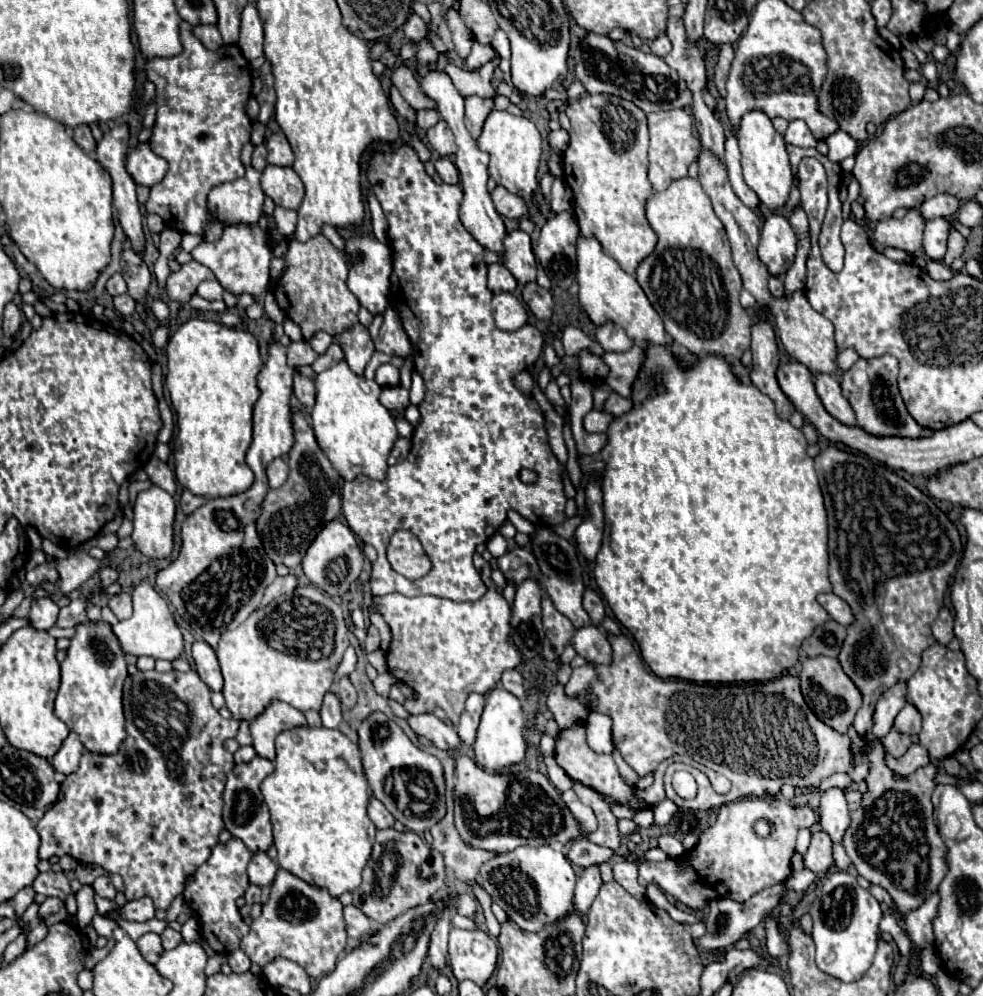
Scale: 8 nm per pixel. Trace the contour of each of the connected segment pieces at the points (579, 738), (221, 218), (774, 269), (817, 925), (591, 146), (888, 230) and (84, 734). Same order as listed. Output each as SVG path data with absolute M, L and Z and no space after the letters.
M575 724L575 726L567 728L567 730L561 730L561 734L559 734L559 738L557 738L555 760L557 760L557 764L569 774L571 780L577 780L577 782L581 782L581 784L585 784L585 786L589 786L589 788L593 788L593 790L603 792L603 794L609 794L609 796L613 796L615 800L619 800L621 804L631 806L631 808L647 808L647 806L655 806L657 802L665 800L663 774L665 774L665 768L667 768L671 762L677 762L677 760L679 760L679 762L685 762L685 764L691 764L691 766L699 768L703 774L707 774L707 778L711 780L715 792L719 792L719 794L727 794L729 788L731 788L731 782L729 782L723 774L719 774L719 772L715 772L715 770L711 770L711 768L707 768L707 766L703 766L703 764L697 764L695 760L691 760L691 758L687 758L687 756L671 756L671 758L667 758L665 762L661 762L659 768L655 770L655 780L653 780L653 784L651 784L647 790L629 788L629 786L621 780L613 756L611 756L611 754L597 754L597 752L593 752L593 750L587 746L587 740L585 740L585 728L583 728L581 724Z
M249 166L243 178L215 186L207 198L211 222L221 222L223 226L257 224L265 200L265 194L259 186L259 176L261 172Z
M769 216L761 230L759 258L773 276L781 276L789 270L795 258L795 232L785 216Z
M831 872L821 880L821 890L811 906L813 916L813 940L817 946L815 964L821 972L841 980L859 980L873 964L873 956L879 940L879 922L883 912L879 902L857 884L855 876L849 872Z
M583 94L575 102L567 106L567 116L571 120L571 142L563 152L563 180L573 190L575 198L575 216L583 236L599 238L603 250L617 260L617 264L633 274L643 258L647 258L655 244L657 234L649 226L645 218L645 202L653 194L653 186L647 178L647 148L649 148L649 132L647 132L647 116L633 102L623 100L613 94Z
M911 208L903 220L883 220L873 230L873 248L881 254L885 248L897 248L915 254L923 240L923 216Z
M87 622L77 626L77 634L71 638L71 646L67 650L67 658L61 664L61 688L55 700L55 714L79 734L83 746L95 754L117 754L119 746L123 744L125 732L125 718L123 718L123 704L121 704L121 688L127 678L127 664L125 654L119 646L119 640L111 632L111 626L105 622Z

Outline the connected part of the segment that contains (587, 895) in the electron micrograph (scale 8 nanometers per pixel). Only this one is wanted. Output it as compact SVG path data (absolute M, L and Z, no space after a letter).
M593 864L589 868L583 870L583 874L577 878L577 884L575 884L575 910L579 914L585 916L587 908L591 906L591 902L595 900L597 892L599 892L599 886L601 886L601 876L599 876L599 864Z

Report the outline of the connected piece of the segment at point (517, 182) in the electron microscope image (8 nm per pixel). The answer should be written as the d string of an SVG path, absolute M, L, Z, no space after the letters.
M493 110L487 116L485 126L477 138L477 146L491 156L489 176L497 184L505 186L507 190L511 190L513 194L519 194L525 200L529 200L531 194L539 188L537 168L539 168L539 158L541 158L541 144L543 144L541 134L529 118L513 116L505 110L503 112Z

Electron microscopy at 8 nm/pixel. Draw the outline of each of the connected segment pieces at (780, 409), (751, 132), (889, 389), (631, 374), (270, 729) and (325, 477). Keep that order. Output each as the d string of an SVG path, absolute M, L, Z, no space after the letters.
M757 320L751 326L751 334L753 334L753 340L751 340L753 366L749 372L751 382L775 402L777 416L787 420L795 412L795 406L777 384L775 372L779 368L779 350L777 350L775 330L767 320Z
M751 110L751 112L743 114L739 128L737 128L737 140L739 140L739 150L741 150L743 178L745 178L747 186L771 210L781 208L789 198L793 174L791 174L791 166L789 166L789 156L785 150L785 140L773 128L771 118L763 110Z
M883 356L883 358L871 358L871 360L859 358L843 374L841 390L857 416L857 426L871 436L899 436L899 438L933 436L929 428L919 426L907 412L897 388L897 372L899 372L899 362L893 356Z
M635 344L627 352L605 352L601 360L609 368L609 374L603 378L603 382L619 396L629 398L631 382L635 380L635 374L643 364L643 346Z
M271 702L255 720L251 720L249 730L253 736L253 748L259 756L273 760L275 758L275 738L279 732L295 728L295 726L307 726L303 712L289 706L287 702Z
M301 412L293 414L295 444L289 452L289 478L277 490L269 490L265 502L261 504L261 514L257 518L257 532L261 534L261 544L273 564L285 564L295 570L319 530L335 520L341 512L341 488L339 474L331 466L329 458L319 448L313 428Z

